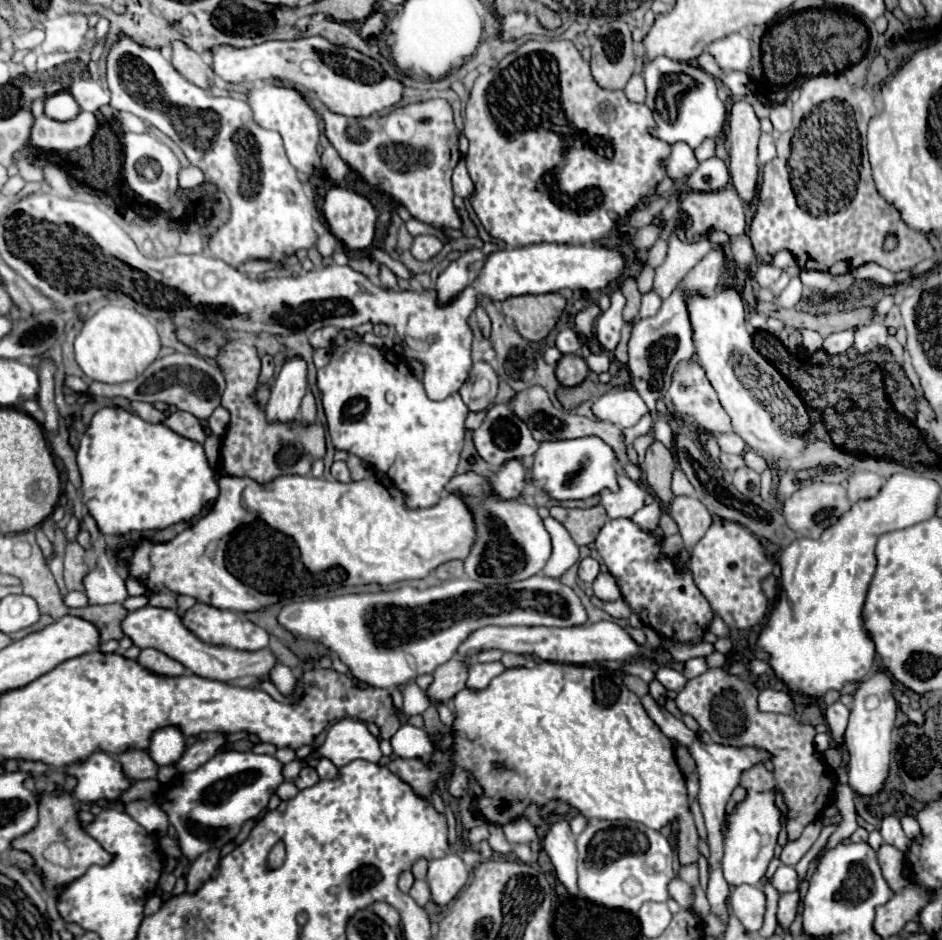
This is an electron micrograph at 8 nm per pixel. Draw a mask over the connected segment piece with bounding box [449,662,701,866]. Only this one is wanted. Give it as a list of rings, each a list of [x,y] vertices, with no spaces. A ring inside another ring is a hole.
[[[539,662],[533,668],[507,668],[503,674],[495,676],[485,690],[473,690],[473,688],[463,688],[461,692],[455,694],[453,698],[455,704],[455,720],[451,726],[451,732],[455,736],[451,754],[449,754],[449,764],[463,768],[467,774],[471,774],[479,786],[483,788],[483,794],[477,798],[477,808],[485,822],[495,824],[495,826],[505,826],[517,818],[523,816],[527,806],[535,804],[543,808],[547,802],[557,800],[557,802],[567,802],[571,808],[579,810],[581,816],[587,820],[597,818],[597,820],[633,820],[641,822],[647,828],[661,830],[667,824],[677,824],[677,834],[675,834],[675,848],[679,854],[679,864],[695,864],[701,856],[699,852],[699,836],[693,824],[693,814],[689,810],[689,798],[687,798],[687,788],[685,788],[685,776],[679,770],[675,762],[675,752],[671,746],[671,740],[659,730],[659,726],[649,718],[645,712],[641,700],[623,684],[623,674],[621,672],[609,672],[605,666],[575,666],[575,664],[557,664],[557,662]]]

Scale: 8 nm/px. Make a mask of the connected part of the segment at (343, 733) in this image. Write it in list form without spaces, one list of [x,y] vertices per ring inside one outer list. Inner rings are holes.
[[[343,718],[329,728],[325,744],[319,748],[319,756],[329,758],[341,768],[359,758],[367,762],[379,762],[383,754],[379,739],[367,730],[363,722],[355,718]]]

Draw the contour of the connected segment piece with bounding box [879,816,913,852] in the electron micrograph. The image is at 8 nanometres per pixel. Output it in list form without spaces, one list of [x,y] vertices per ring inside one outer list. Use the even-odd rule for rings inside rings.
[[[885,816],[885,818],[881,820],[879,832],[881,832],[885,844],[891,844],[891,846],[895,846],[895,848],[901,850],[901,852],[907,852],[909,846],[913,844],[913,842],[903,834],[903,828],[901,828],[901,824],[899,824],[899,818],[895,818],[895,816]]]

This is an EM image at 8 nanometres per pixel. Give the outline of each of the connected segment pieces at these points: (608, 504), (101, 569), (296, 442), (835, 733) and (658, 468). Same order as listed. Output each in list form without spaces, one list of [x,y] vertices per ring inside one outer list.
[[[627,474],[619,476],[619,486],[619,492],[603,492],[601,504],[607,510],[609,518],[631,518],[637,510],[643,508],[645,496],[649,492]]]
[[[111,556],[99,560],[87,574],[85,594],[89,598],[89,604],[111,604],[111,602],[121,604],[125,598],[129,598],[125,578],[117,570],[117,564]]]
[[[241,338],[229,340],[221,346],[219,356],[215,358],[219,370],[225,374],[227,388],[221,396],[221,406],[229,410],[231,420],[227,432],[221,440],[219,452],[219,468],[217,472],[223,476],[247,476],[265,484],[279,474],[309,474],[313,460],[321,460],[325,456],[325,430],[319,422],[303,424],[301,420],[291,422],[269,422],[265,410],[257,404],[255,392],[259,384],[261,358],[257,348]]]
[[[839,700],[833,702],[831,706],[827,706],[827,710],[825,710],[825,720],[827,720],[831,736],[837,744],[843,744],[843,732],[847,728],[847,718],[849,718],[849,708],[845,708]]]
[[[661,442],[651,444],[645,454],[643,474],[645,474],[645,482],[649,484],[649,488],[665,504],[669,504],[673,500],[673,492],[671,492],[673,470],[675,470],[673,452],[669,452]]]

